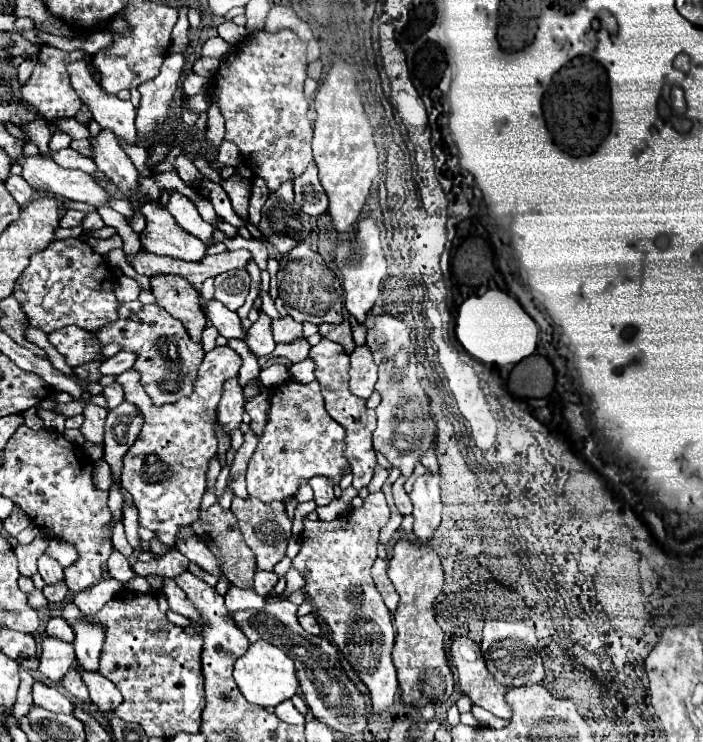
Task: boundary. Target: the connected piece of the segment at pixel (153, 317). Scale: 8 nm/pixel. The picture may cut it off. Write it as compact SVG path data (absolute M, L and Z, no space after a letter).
M140 301L122 303L118 307L118 319L100 327L100 331L92 335L100 345L116 343L124 351L132 351L136 355L132 369L140 373L140 383L154 405L176 403L178 399L192 395L192 385L204 357L202 343L192 343L184 325L160 309L160 305L144 305Z

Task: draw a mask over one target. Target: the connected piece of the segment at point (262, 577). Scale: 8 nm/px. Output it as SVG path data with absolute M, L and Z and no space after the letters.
M256 571L254 575L254 591L262 597L268 597L274 589L274 585L278 583L278 575L276 573L268 573L268 571Z

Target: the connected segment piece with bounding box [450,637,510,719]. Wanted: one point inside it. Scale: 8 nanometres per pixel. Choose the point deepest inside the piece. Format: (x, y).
(475, 682)

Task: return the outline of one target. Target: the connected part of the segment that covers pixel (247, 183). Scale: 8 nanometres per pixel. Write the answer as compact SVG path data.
M234 173L232 177L224 179L220 185L222 185L224 191L228 193L236 215L240 215L240 219L246 221L247 229L252 237L263 239L264 237L262 237L261 232L258 231L256 226L252 225L248 215L244 215L244 213L248 213L248 201L250 201L250 191L252 191L252 179L250 179L250 177L244 177L244 175L240 175L240 173Z

